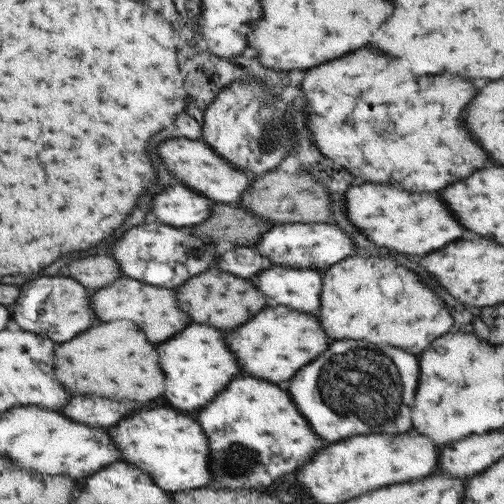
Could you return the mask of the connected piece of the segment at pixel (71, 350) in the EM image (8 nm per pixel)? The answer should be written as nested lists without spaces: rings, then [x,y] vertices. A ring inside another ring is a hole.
[[[116,319],[108,322],[100,322],[94,326],[90,326],[84,331],[82,336],[64,342],[56,348],[56,376],[58,380],[62,380],[62,384],[66,384],[66,388],[70,388],[74,394],[98,394],[98,396],[106,396],[106,398],[114,398],[114,400],[138,400],[138,402],[146,402],[146,400],[154,400],[158,396],[164,394],[166,386],[166,374],[162,370],[162,364],[158,362],[158,354],[156,354],[156,346],[152,342],[148,342],[146,334],[134,324],[124,319]]]

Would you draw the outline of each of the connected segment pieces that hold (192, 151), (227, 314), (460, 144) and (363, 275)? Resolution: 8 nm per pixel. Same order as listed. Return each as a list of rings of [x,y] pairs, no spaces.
[[[174,138],[158,146],[158,156],[164,160],[168,170],[176,174],[176,178],[184,180],[190,188],[198,191],[204,196],[218,203],[229,203],[236,205],[244,194],[248,194],[252,182],[256,176],[254,174],[236,169],[232,163],[228,163],[222,155],[212,150],[210,145],[200,140],[186,140],[186,138]]]
[[[212,267],[206,272],[192,276],[190,280],[186,280],[175,289],[175,294],[178,305],[182,304],[182,308],[192,316],[194,322],[214,324],[216,328],[240,326],[248,322],[248,318],[256,316],[258,310],[264,310],[268,306],[266,295],[262,291],[258,292],[252,279],[236,277],[218,267]]]
[[[358,50],[308,70],[302,90],[306,92],[312,108],[306,108],[306,125],[310,126],[318,148],[328,158],[340,158],[354,176],[360,176],[360,180],[364,178],[366,182],[376,184],[398,184],[414,192],[422,192],[422,186],[424,190],[442,190],[444,186],[468,178],[492,162],[466,130],[462,120],[468,102],[478,92],[478,88],[462,76],[414,76],[414,72],[408,72],[408,64],[402,64],[400,60],[396,62],[396,58],[388,54]]]
[[[361,256],[340,260],[323,270],[320,308],[314,313],[328,336],[368,340],[384,346],[406,348],[406,352],[421,354],[432,340],[450,333],[454,317],[446,309],[438,292],[426,280],[398,264],[394,257]]]

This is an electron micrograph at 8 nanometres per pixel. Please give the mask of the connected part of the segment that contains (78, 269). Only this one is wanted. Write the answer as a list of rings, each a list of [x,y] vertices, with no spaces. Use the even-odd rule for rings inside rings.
[[[112,255],[88,256],[66,264],[68,276],[92,290],[100,288],[123,276],[120,263]]]

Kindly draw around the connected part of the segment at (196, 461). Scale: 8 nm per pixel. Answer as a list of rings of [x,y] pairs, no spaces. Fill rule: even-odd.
[[[164,408],[144,410],[112,426],[110,432],[124,450],[126,462],[140,466],[166,490],[204,489],[212,482],[212,473],[208,473],[208,436],[188,414]]]

